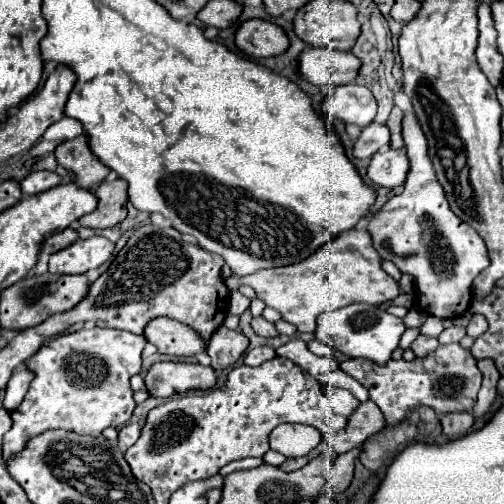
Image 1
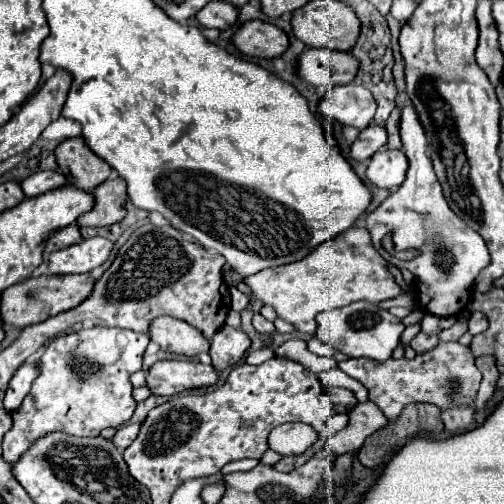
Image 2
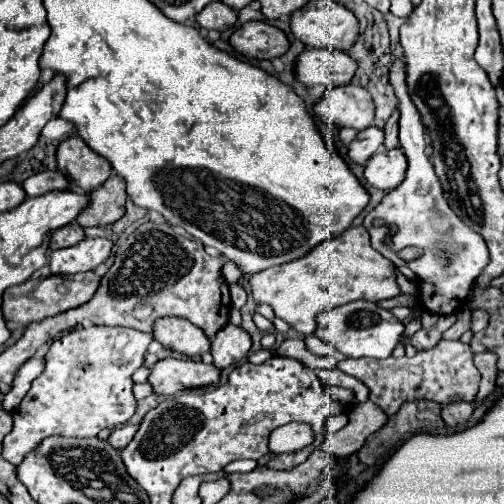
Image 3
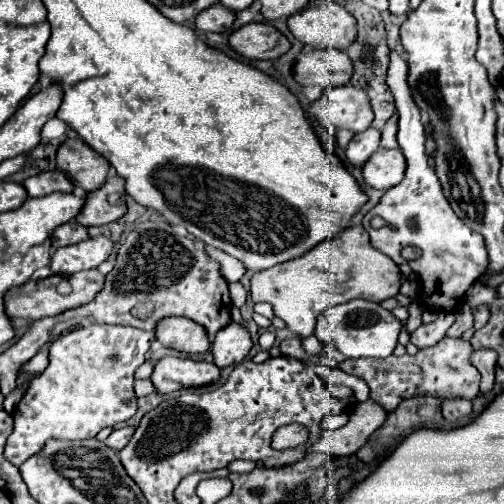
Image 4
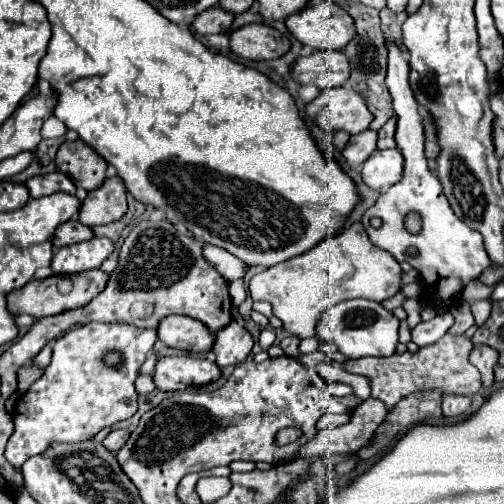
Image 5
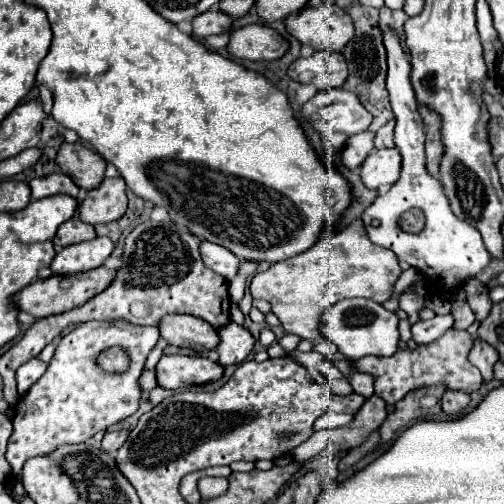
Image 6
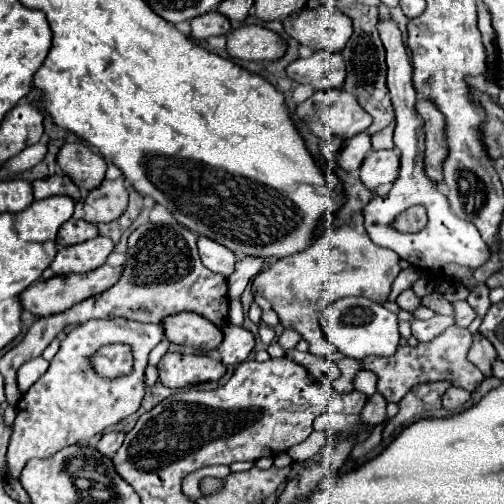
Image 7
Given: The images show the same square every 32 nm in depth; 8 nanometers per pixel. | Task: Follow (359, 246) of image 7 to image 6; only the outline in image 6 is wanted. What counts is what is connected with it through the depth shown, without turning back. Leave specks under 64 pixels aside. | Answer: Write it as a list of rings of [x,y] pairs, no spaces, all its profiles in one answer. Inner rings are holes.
[[[356,218],[350,226],[334,232],[326,232],[312,248],[282,262],[272,264],[266,272],[258,272],[252,278],[250,292],[254,298],[264,298],[272,304],[272,312],[278,316],[286,332],[294,332],[300,338],[312,340],[313,349],[332,360],[338,358],[338,350],[320,334],[320,316],[324,308],[342,298],[370,298],[374,302],[386,302],[394,290],[402,268],[392,250],[380,248],[368,240],[362,220]]]

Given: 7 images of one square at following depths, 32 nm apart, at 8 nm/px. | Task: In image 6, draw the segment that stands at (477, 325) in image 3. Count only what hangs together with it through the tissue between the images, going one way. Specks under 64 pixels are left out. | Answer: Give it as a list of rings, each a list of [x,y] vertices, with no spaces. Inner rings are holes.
[[[488,294],[470,296],[470,298],[468,298],[468,304],[470,304],[470,308],[474,310],[476,320],[480,320],[480,322],[482,322],[482,320],[488,316],[488,312],[490,312],[490,308],[492,308],[492,302],[490,302]]]

